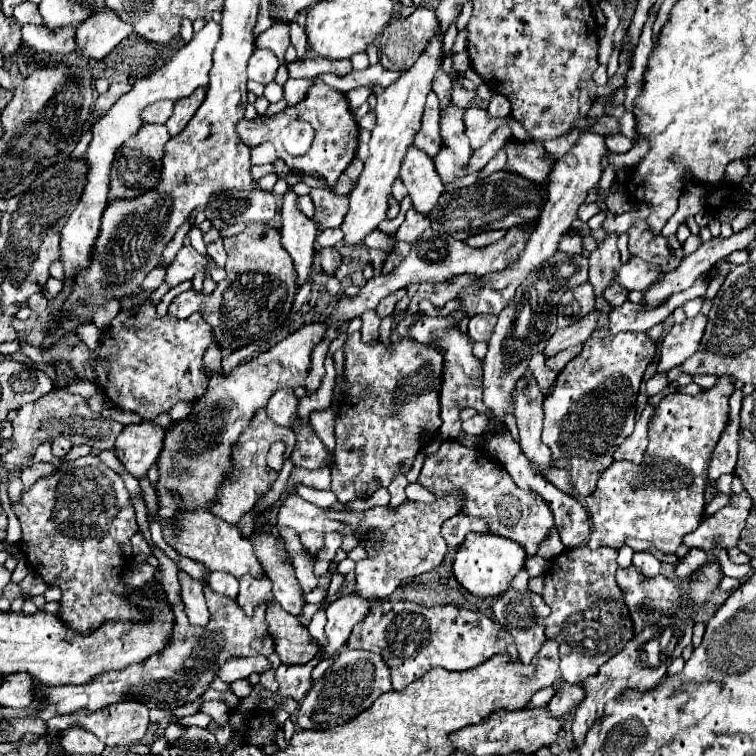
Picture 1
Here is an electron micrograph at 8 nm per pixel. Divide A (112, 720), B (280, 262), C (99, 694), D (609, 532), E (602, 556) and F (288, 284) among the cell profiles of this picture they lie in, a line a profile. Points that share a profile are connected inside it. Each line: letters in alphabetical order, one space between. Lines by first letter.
A
B F
C
D
E

